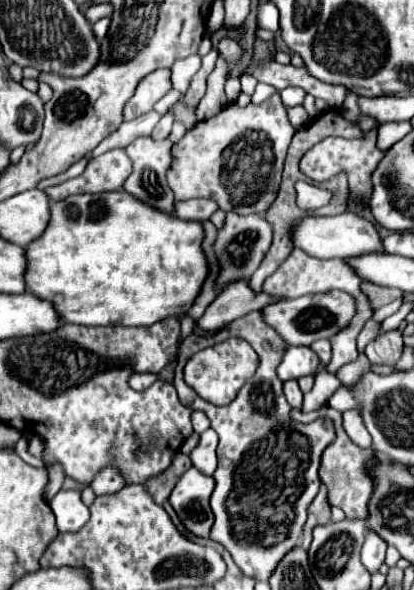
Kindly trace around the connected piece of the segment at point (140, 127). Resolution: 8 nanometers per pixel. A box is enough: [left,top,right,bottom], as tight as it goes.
[92,111,160,157]

